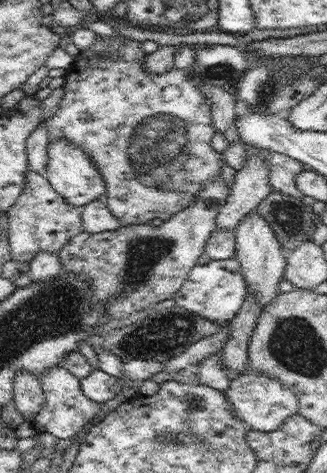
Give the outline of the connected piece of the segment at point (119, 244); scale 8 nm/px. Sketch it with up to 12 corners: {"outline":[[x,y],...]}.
{"outline":[[212,178],[161,226],[73,236],[66,272],[123,320],[173,300],[229,188]]}

